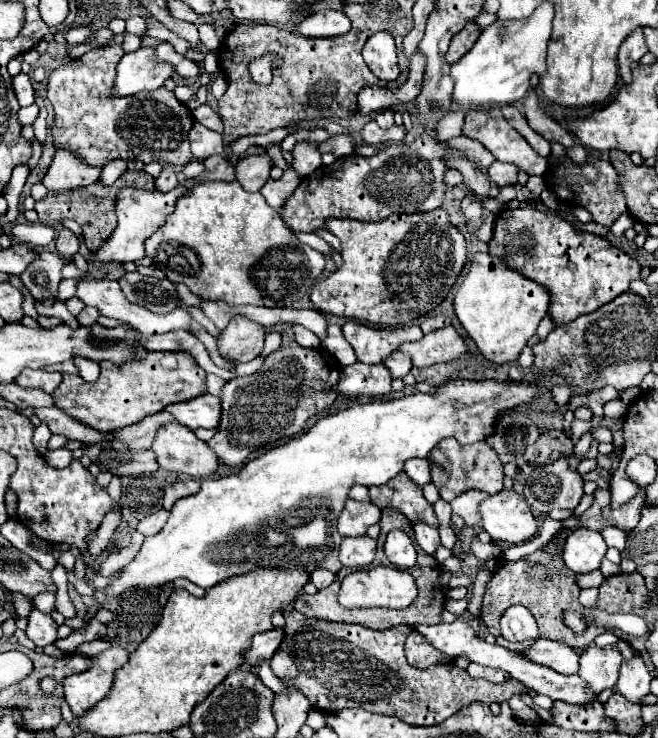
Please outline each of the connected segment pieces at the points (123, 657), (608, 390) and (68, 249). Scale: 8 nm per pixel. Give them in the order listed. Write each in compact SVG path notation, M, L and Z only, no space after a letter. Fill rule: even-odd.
M113 644L109 650L97 654L97 664L93 664L93 668L63 680L65 700L77 718L85 716L111 692L115 670L125 666L127 658L129 654L121 646Z
M605 386L605 388L593 392L593 394L577 394L577 396L573 396L571 402L569 402L569 410L575 410L579 406L587 406L587 408L593 410L593 414L597 418L603 418L605 402L619 398L620 392L612 386Z
M61 230L55 240L55 248L61 256L73 256L79 250L79 238L71 230Z

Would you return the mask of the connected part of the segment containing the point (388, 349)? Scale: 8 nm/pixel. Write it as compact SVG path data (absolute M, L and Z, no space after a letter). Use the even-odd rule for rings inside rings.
M347 322L343 326L343 336L353 346L359 362L379 364L385 356L393 352L393 348L397 348L397 344L421 340L423 332L417 324L387 330L387 328L369 328L359 322Z

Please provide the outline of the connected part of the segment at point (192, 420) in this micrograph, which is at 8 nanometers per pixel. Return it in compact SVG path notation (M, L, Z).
M203 394L185 402L177 402L177 404L169 404L165 408L177 422L185 424L191 430L197 428L215 428L219 414L221 414L221 404L217 400L217 396L211 394Z

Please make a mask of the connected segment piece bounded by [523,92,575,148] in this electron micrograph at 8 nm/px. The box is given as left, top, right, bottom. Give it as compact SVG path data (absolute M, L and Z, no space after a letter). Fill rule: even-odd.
M529 92L529 94L527 94L523 106L525 106L525 116L527 116L529 126L531 126L535 132L539 132L545 140L549 140L549 142L559 142L559 144L563 144L565 148L573 148L573 146L575 146L573 136L571 136L565 128L561 128L553 118L549 118L549 116L539 108L539 100L537 100L535 92Z

